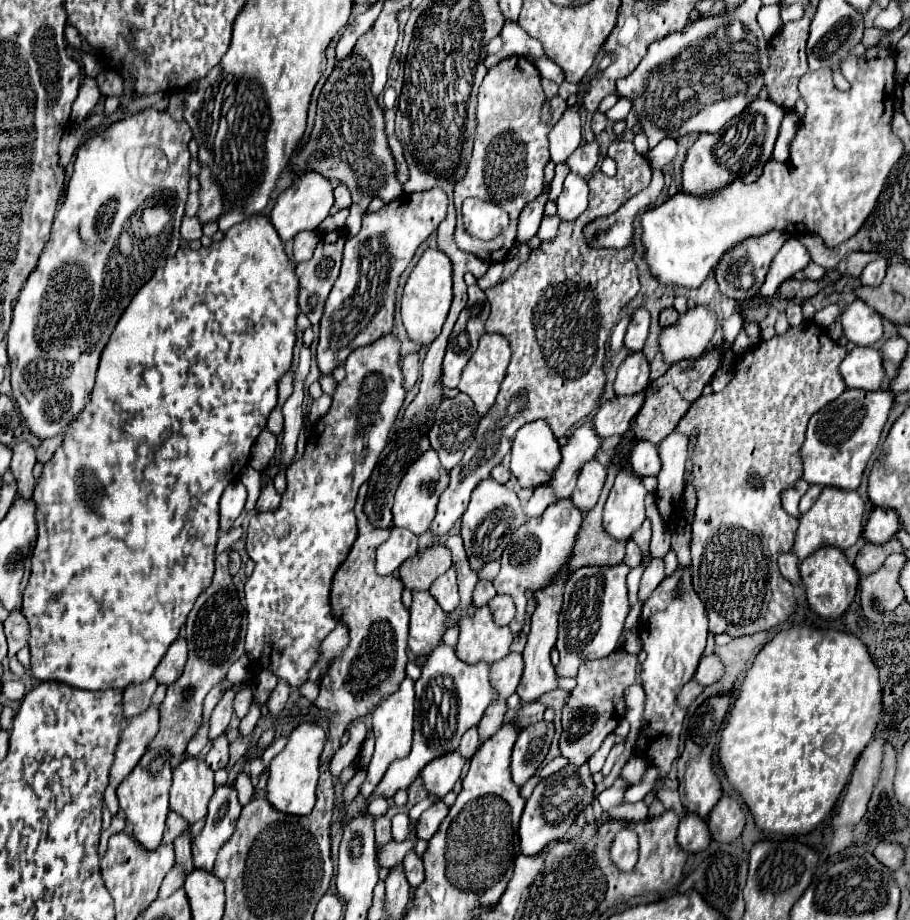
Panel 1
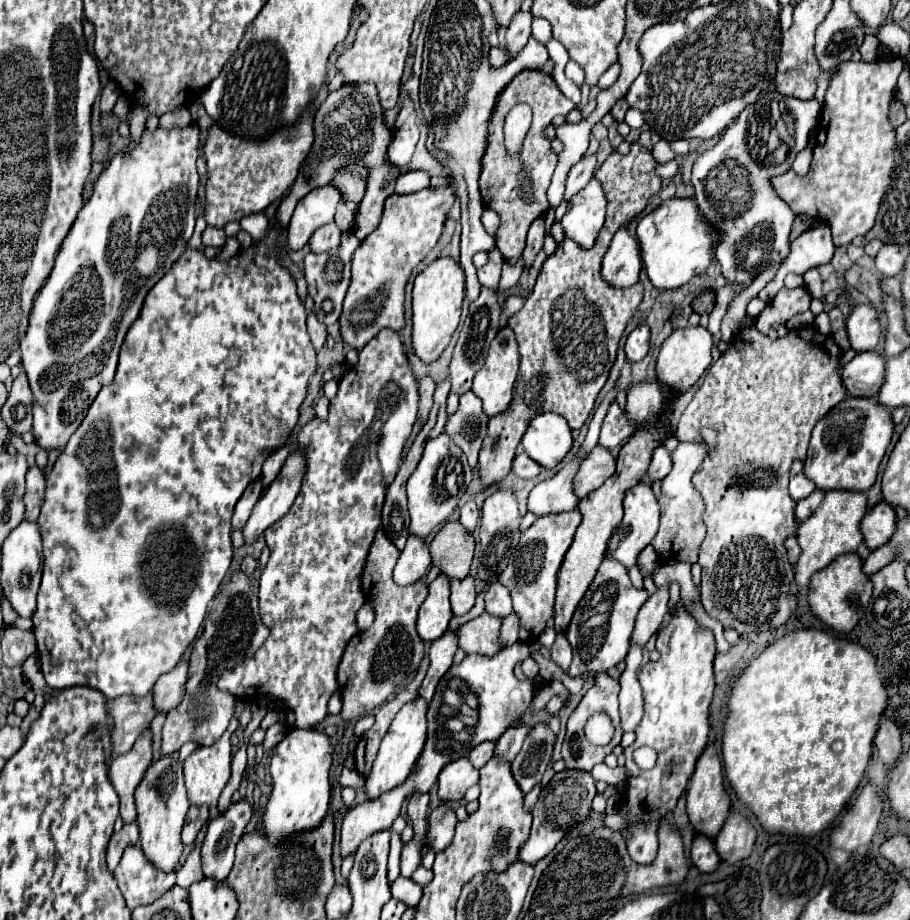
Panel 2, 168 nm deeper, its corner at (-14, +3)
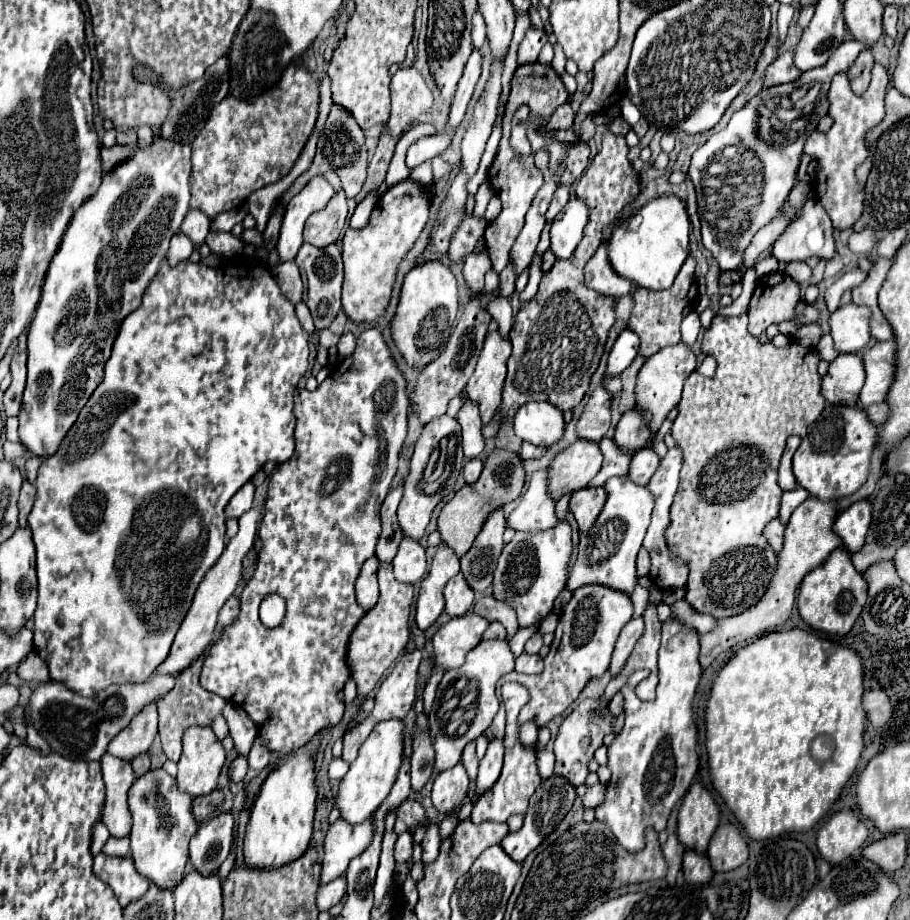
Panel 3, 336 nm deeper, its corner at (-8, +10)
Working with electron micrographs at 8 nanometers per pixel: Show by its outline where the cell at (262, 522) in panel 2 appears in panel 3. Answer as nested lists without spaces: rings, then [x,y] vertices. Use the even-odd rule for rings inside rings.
[[[257,505],[257,507],[249,509],[239,519],[239,533],[227,543],[223,555],[213,565],[213,571],[209,571],[209,575],[205,575],[205,583],[201,583],[201,587],[197,587],[197,595],[193,597],[191,609],[189,609],[189,613],[185,615],[185,619],[181,623],[181,631],[177,631],[177,639],[173,641],[169,659],[165,659],[165,663],[161,663],[161,671],[157,671],[157,673],[167,673],[167,675],[181,673],[213,641],[217,615],[219,615],[223,603],[235,593],[235,587],[237,587],[237,583],[241,579],[241,561],[253,549],[253,541],[255,541],[255,533],[257,533],[257,523],[261,521],[261,517],[263,517],[263,505]]]

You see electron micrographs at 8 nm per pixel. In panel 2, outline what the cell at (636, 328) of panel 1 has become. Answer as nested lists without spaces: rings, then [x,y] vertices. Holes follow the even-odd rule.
[[[639,324],[629,336],[627,336],[627,344],[625,344],[625,356],[627,362],[639,362],[645,358],[645,354],[649,352],[649,326],[647,324]]]

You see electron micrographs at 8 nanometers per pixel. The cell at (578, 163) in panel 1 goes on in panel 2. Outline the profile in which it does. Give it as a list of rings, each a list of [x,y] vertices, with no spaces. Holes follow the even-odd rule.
[[[583,156],[579,160],[579,164],[575,164],[571,168],[569,178],[567,178],[567,186],[565,186],[565,196],[563,196],[567,202],[571,200],[571,196],[575,196],[579,190],[583,190],[583,186],[589,184],[589,180],[593,178],[595,166],[597,166],[595,156]]]

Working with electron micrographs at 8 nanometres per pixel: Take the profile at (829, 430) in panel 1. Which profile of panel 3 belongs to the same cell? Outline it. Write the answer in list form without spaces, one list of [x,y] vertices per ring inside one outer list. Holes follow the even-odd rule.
[[[827,403],[793,455],[793,473],[797,483],[825,501],[835,501],[855,493],[867,481],[877,437],[879,427],[869,421],[863,407]]]

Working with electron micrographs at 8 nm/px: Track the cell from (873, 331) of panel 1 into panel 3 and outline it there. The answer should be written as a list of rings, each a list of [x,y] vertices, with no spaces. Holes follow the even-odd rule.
[[[847,303],[841,305],[831,317],[831,335],[839,353],[859,353],[867,341],[871,339],[869,333],[871,311],[869,307]]]

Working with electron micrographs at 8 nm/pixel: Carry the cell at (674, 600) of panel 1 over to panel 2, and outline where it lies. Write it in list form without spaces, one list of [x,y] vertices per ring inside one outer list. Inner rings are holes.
[[[679,602],[671,612],[671,638],[667,652],[657,662],[647,662],[637,680],[643,688],[643,718],[635,728],[635,742],[625,748],[627,790],[619,796],[619,810],[625,818],[625,840],[629,856],[639,864],[649,864],[657,854],[657,828],[665,814],[673,812],[677,800],[683,796],[687,782],[695,770],[697,758],[707,746],[709,734],[709,704],[713,698],[713,658],[715,638],[699,626],[695,618]],[[653,746],[659,752],[657,764],[651,770],[641,770],[631,754],[635,748]]]

